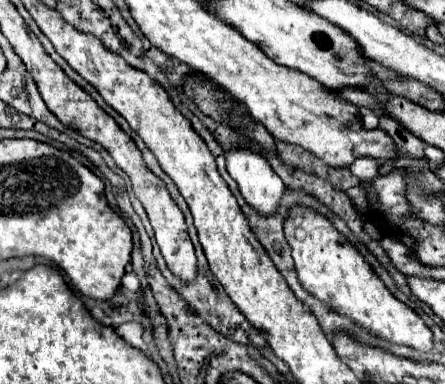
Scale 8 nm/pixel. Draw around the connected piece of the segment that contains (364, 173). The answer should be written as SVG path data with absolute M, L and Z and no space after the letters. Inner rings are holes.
M358 158L352 166L350 166L350 172L354 176L358 176L362 182L371 183L376 176L378 176L378 168L376 168L376 162L372 162L370 158Z

